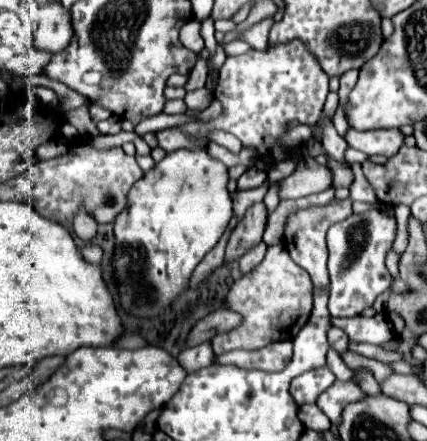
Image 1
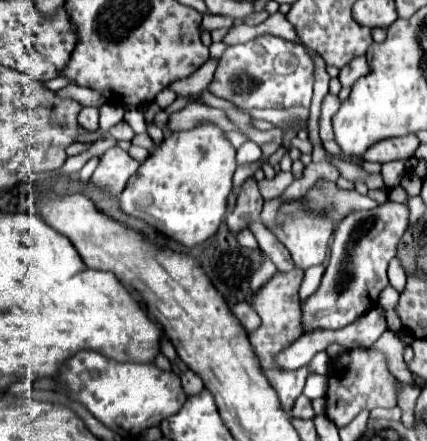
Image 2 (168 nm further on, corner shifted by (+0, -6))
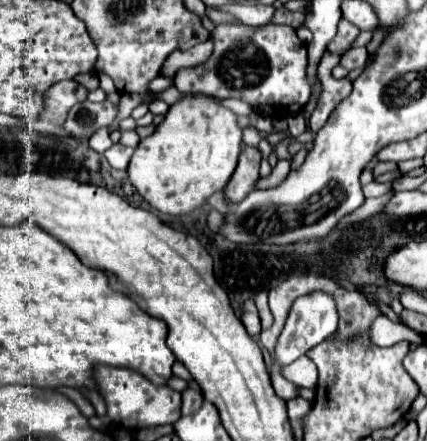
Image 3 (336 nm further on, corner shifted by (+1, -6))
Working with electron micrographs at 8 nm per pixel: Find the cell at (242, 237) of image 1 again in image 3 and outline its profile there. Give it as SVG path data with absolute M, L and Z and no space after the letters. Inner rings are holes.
M246 145L244 151L240 153L238 167L236 167L234 175L230 177L230 183L226 185L228 199L232 199L234 203L240 203L254 189L254 181L258 179L260 161L262 161L260 149Z

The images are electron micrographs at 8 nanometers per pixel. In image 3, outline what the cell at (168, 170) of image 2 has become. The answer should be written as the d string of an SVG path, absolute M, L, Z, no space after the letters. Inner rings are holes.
M186 93L170 105L164 121L154 133L140 139L128 175L138 193L158 211L180 217L200 207L212 193L222 191L236 169L242 143L238 117L220 105L216 97Z

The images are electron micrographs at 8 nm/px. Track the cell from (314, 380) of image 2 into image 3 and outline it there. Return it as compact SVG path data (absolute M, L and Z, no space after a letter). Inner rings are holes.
M298 357L294 363L290 363L288 367L282 369L282 375L294 383L296 387L306 387L306 389L314 389L316 381L318 381L318 371L316 365L306 357Z

